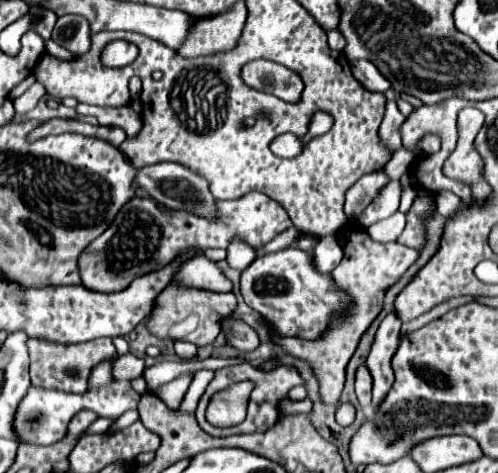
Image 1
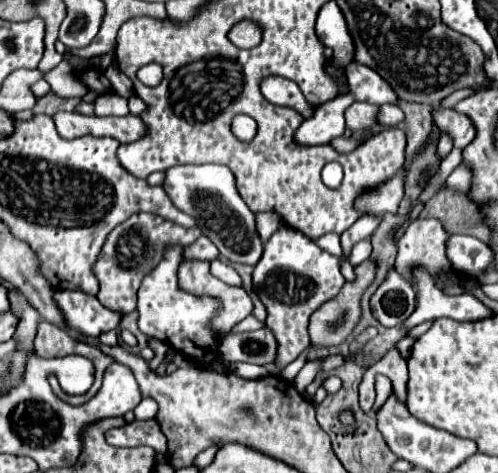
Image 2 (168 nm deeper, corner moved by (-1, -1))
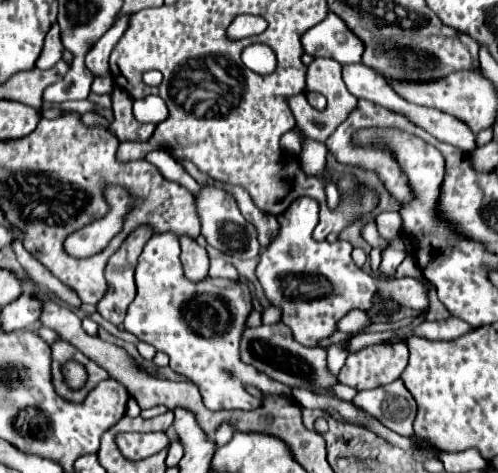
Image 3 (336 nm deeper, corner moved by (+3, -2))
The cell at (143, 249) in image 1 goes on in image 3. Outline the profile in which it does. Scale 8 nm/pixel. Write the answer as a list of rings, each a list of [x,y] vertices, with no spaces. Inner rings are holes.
[[[139,225],[139,227],[135,227],[135,231],[131,231],[129,235],[127,235],[127,239],[121,243],[121,247],[109,257],[109,261],[107,261],[107,267],[105,267],[105,279],[107,279],[107,291],[105,291],[105,295],[103,295],[103,299],[97,303],[97,313],[103,317],[103,319],[107,319],[107,321],[111,321],[113,325],[121,325],[123,323],[123,317],[125,317],[125,311],[127,311],[127,307],[131,305],[131,301],[135,299],[135,267],[137,267],[137,261],[139,261],[139,255],[141,255],[141,251],[143,251],[143,245],[151,239],[151,235],[153,235],[153,227],[151,225]]]

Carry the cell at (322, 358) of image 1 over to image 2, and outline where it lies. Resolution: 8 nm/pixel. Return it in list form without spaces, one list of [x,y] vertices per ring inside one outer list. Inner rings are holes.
[[[365,260],[355,268],[355,274],[357,280],[353,284],[347,282],[339,298],[329,300],[315,312],[315,320],[311,324],[311,342],[315,348],[341,344],[357,324],[361,316],[359,298],[375,276],[375,264],[371,260]]]

